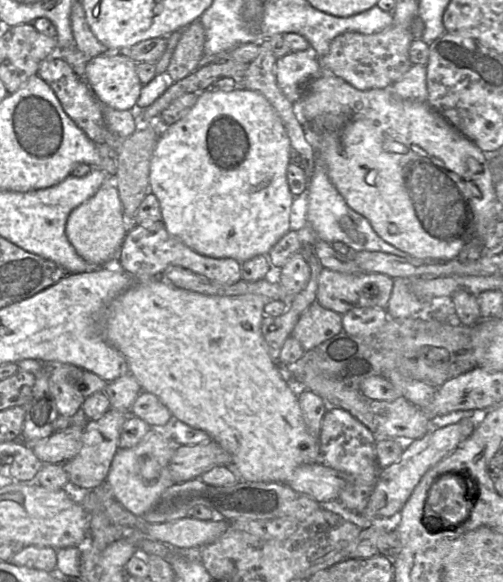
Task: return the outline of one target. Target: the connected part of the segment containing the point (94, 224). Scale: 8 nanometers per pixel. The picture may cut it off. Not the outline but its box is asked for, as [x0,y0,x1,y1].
[65,176,128,266]

